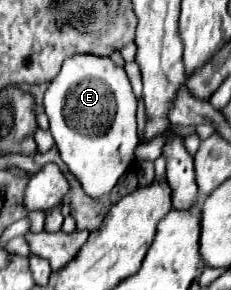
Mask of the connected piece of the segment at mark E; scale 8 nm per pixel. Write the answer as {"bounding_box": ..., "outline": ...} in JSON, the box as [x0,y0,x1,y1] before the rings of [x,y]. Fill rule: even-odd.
{"bounding_box":[43,54,137,198],"outline":[[[75,54],[63,62],[61,72],[49,84],[43,100],[51,122],[51,136],[59,148],[61,160],[79,180],[83,192],[93,198],[107,196],[121,174],[135,162],[137,134],[137,98],[127,74],[109,58]]]}

